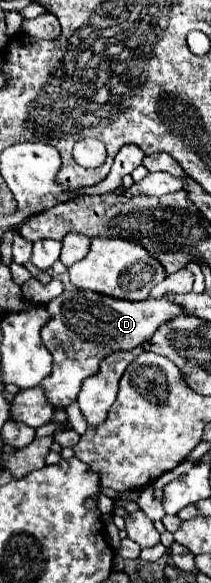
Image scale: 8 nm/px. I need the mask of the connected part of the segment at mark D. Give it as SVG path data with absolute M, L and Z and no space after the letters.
M64 291L60 297L52 299L46 309L52 319L42 327L42 343L52 353L52 373L40 383L46 397L54 405L70 405L76 401L82 381L90 375L98 373L98 367L106 355L114 351L128 351L136 345L142 345L162 323L174 319L174 315L182 315L184 307L172 301L126 301L126 299L110 299L106 295L98 295L92 291Z

